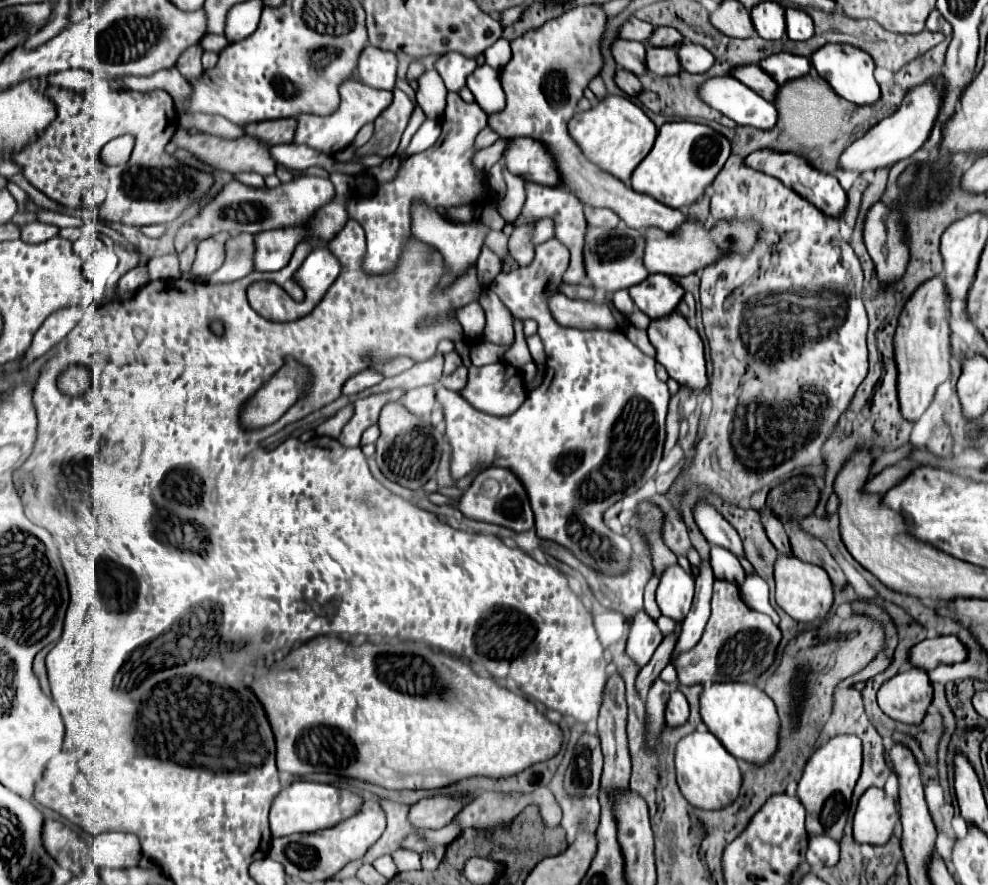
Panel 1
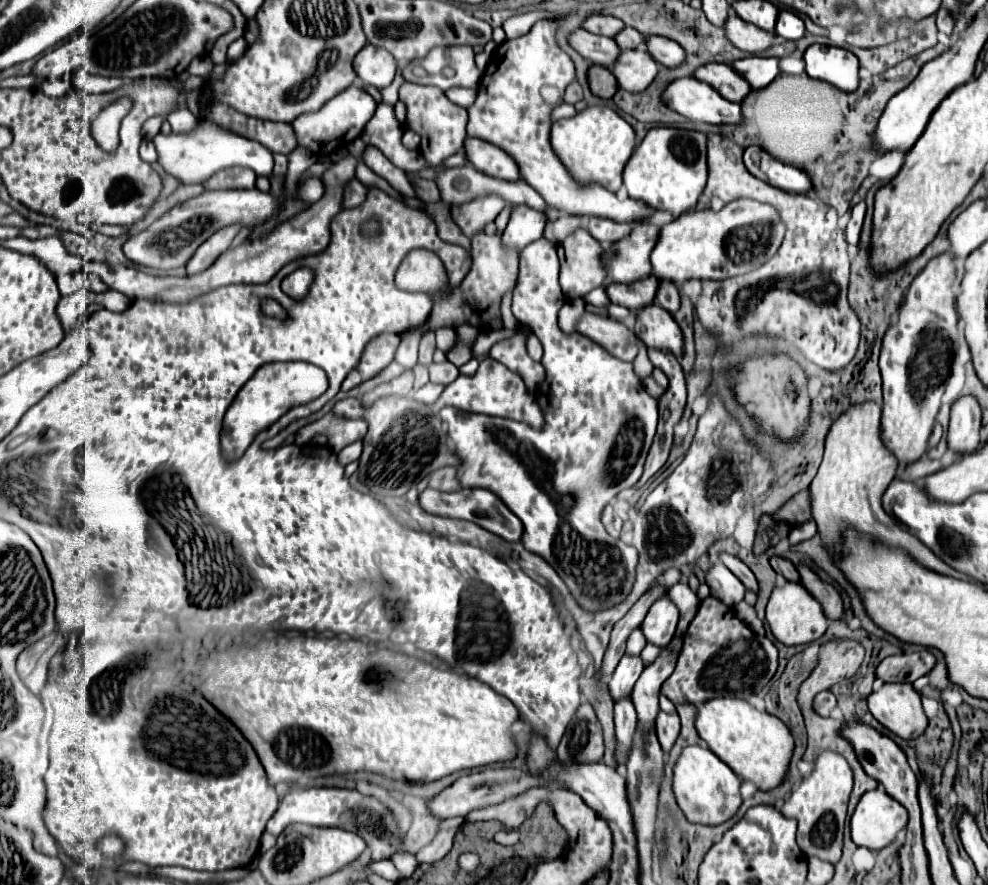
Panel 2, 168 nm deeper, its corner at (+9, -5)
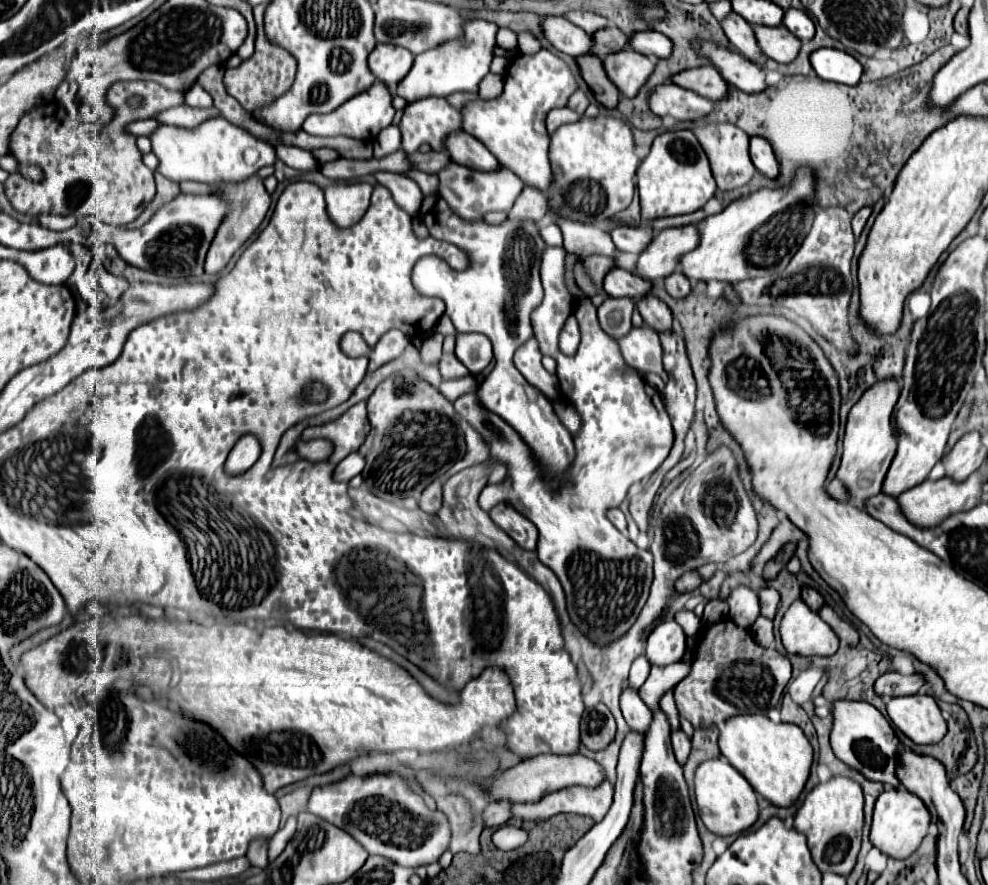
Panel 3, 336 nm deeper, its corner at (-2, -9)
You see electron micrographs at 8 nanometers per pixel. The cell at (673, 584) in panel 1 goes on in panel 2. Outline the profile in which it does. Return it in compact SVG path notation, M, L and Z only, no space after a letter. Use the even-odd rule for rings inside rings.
M664 596L650 606L640 628L642 628L646 642L658 648L664 648L672 640L676 624L678 624L678 610L670 602L670 598Z

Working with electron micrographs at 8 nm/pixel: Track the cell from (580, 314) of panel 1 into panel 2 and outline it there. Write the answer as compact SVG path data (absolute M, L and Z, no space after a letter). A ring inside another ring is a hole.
M584 312L576 330L584 336L590 336L596 344L600 344L618 360L632 362L638 354L638 346L640 346L638 336L622 322L616 322L612 318Z

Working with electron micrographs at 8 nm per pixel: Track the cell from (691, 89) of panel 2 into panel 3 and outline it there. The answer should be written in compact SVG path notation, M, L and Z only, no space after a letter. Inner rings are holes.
M677 84L657 86L653 98L649 98L649 106L661 118L669 114L677 120L699 120L713 112L713 102L709 98Z

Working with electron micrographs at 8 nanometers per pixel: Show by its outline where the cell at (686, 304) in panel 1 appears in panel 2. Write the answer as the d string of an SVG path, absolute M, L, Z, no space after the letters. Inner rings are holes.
M660 280L658 294L656 294L656 300L654 302L658 306L662 306L664 310L668 310L670 314L674 314L680 308L680 294L678 294L676 284L674 282L666 282L666 280Z

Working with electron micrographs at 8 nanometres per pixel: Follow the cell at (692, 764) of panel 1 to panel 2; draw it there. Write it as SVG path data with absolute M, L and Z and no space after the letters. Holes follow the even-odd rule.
M694 744L684 748L674 766L674 794L678 806L682 808L684 816L694 824L718 826L730 820L742 804L740 782L742 780L704 744Z

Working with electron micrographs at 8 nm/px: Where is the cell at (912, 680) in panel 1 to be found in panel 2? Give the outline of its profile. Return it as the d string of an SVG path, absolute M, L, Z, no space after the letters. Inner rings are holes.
M884 684L868 696L868 708L882 726L904 740L922 736L928 726L920 694L912 684Z

